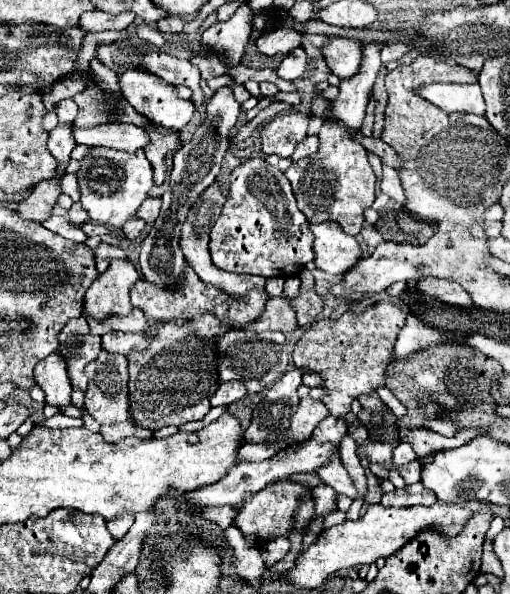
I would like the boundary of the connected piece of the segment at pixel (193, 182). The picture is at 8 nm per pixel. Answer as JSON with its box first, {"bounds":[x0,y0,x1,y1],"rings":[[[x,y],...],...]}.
{"bounds":[140,87,240,287],"rings":[[[222,87],[220,91],[216,91],[216,95],[212,99],[208,99],[204,103],[204,111],[206,111],[206,119],[202,121],[202,125],[196,129],[192,139],[188,143],[184,143],[178,153],[174,153],[170,189],[162,197],[160,217],[152,225],[148,237],[142,243],[142,251],[140,251],[140,271],[142,271],[144,279],[148,279],[156,285],[162,285],[162,287],[182,281],[186,261],[184,261],[182,249],[178,245],[180,227],[186,219],[188,209],[194,205],[194,201],[200,197],[200,193],[206,189],[206,185],[214,183],[214,179],[220,171],[222,157],[226,155],[226,151],[230,147],[230,129],[234,127],[234,123],[240,115],[240,105],[236,103],[232,89]]]}

